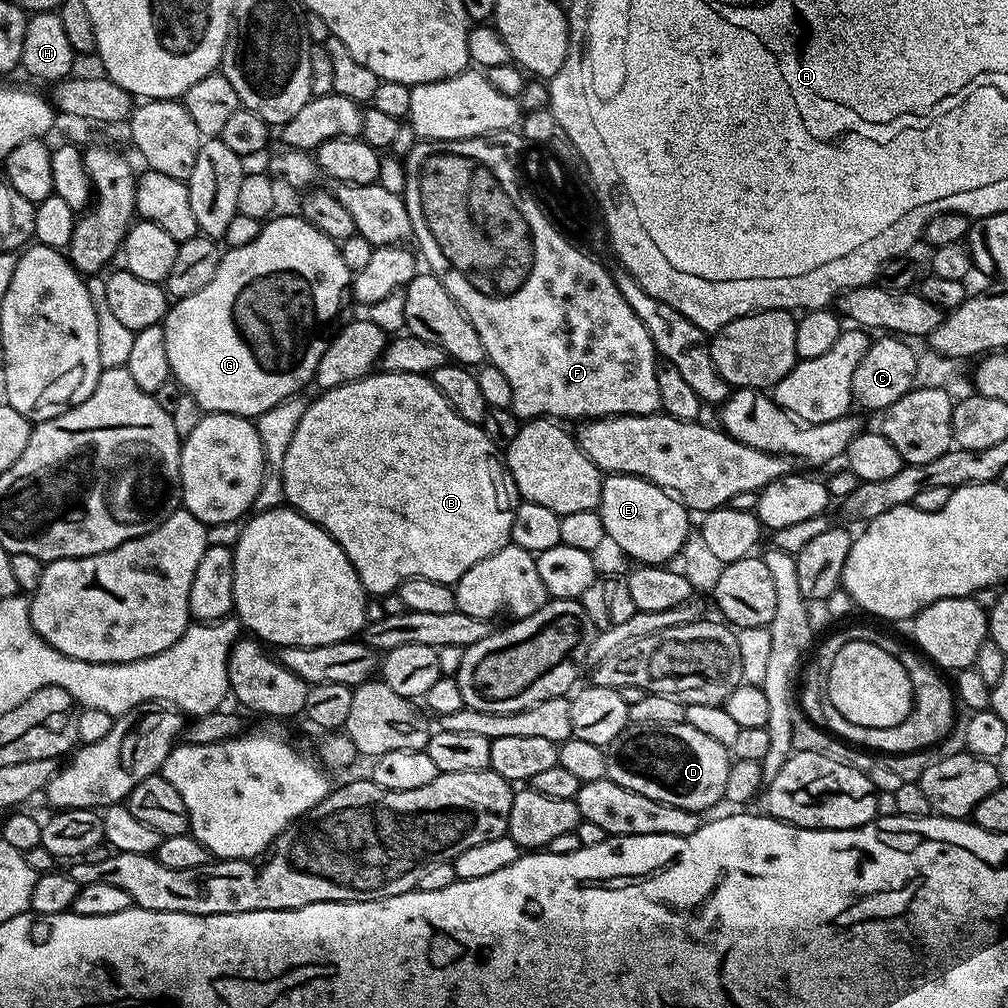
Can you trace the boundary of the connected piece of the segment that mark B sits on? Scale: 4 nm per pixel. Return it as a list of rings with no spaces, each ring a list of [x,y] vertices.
[[[380,370],[363,376],[361,380],[352,380],[349,384],[340,384],[337,388],[330,388],[319,394],[321,396],[316,401],[313,399],[309,403],[306,414],[302,414],[302,422],[298,422],[298,430],[294,430],[294,438],[290,438],[290,450],[286,450],[282,466],[284,499],[297,512],[314,521],[319,528],[327,530],[338,542],[338,546],[342,546],[365,593],[383,598],[395,593],[400,584],[410,578],[430,578],[434,582],[455,585],[462,578],[462,574],[470,570],[470,566],[478,566],[482,558],[490,558],[490,554],[509,544],[518,493],[507,470],[505,457],[501,449],[496,447],[496,443],[485,434],[481,425],[466,422],[466,418],[462,418],[452,409],[450,402],[446,402],[444,395],[432,385],[427,375]]]

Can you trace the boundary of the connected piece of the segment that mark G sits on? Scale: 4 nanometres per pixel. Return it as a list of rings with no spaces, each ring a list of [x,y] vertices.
[[[273,215],[261,227],[254,242],[246,242],[246,246],[228,248],[220,257],[220,265],[214,278],[210,278],[210,282],[206,282],[206,286],[202,286],[202,290],[198,290],[198,294],[179,297],[169,307],[168,314],[162,321],[165,332],[166,358],[169,359],[171,379],[175,380],[187,395],[192,396],[194,402],[198,402],[198,406],[205,413],[225,412],[235,416],[255,418],[261,416],[266,410],[278,406],[284,400],[303,393],[305,391],[303,388],[308,383],[310,385],[313,383],[318,366],[322,362],[322,354],[326,354],[328,344],[338,331],[338,325],[341,323],[340,307],[343,306],[344,296],[346,300],[346,293],[350,288],[350,273],[340,257],[341,245],[322,230],[318,230],[310,221],[305,220],[303,215],[280,215]]]

